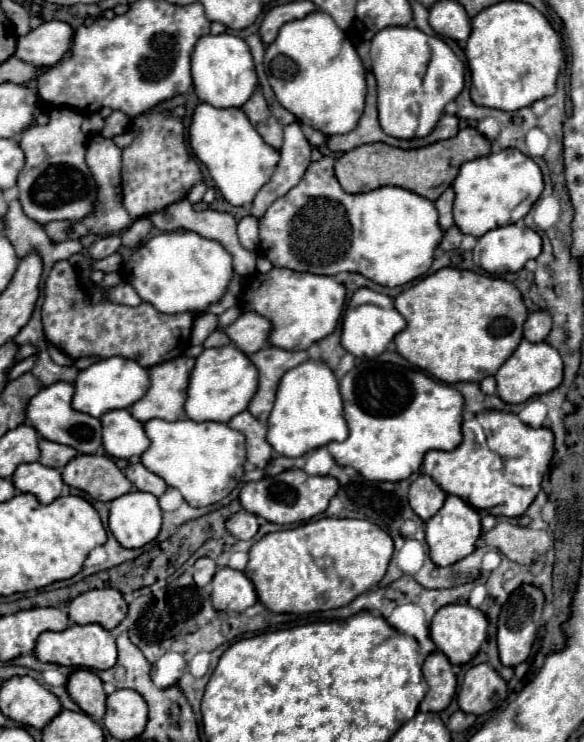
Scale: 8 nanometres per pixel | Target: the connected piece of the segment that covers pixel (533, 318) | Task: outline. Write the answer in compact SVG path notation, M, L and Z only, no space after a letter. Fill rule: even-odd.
M537 310L533 314L529 314L525 328L523 328L523 336L529 342L543 342L547 338L547 334L551 332L551 316L543 310Z

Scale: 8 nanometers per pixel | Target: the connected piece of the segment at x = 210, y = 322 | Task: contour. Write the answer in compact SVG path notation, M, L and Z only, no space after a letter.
M201 314L195 318L195 324L193 324L193 334L191 334L191 344L203 344L203 340L215 332L219 326L217 322L217 316L215 314Z

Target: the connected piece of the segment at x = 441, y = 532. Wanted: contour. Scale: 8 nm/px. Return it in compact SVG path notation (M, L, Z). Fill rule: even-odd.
M449 496L443 504L443 508L425 524L427 532L427 544L429 544L429 556L437 566L451 566L465 556L469 556L475 550L475 542L481 536L481 516L463 502L459 496Z

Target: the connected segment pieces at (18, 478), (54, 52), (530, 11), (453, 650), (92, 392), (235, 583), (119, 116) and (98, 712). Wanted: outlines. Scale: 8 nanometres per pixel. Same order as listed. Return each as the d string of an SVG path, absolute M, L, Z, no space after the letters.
M39 462L21 464L11 480L19 492L29 492L43 504L51 504L55 498L59 498L63 488L61 474L55 468L43 466Z
M43 22L39 28L31 30L27 36L17 40L15 56L33 66L51 68L57 62L61 62L65 54L71 50L73 34L75 32L67 22Z
M499 2L487 10L481 10L473 18L473 32L467 40L465 56L471 70L471 100L479 106L513 112L555 94L555 84L563 62L563 48L557 32L537 8L525 2Z
M465 602L443 606L441 610L437 610L437 614L431 620L431 640L449 658L451 664L471 662L477 656L485 638L487 638L487 618L485 618L485 614L481 610L465 604Z
M113 356L113 358L99 360L99 362L91 364L89 368L81 370L73 386L75 386L73 408L79 412L85 412L85 414L91 414L93 418L99 418L107 410L129 408L139 398L143 398L143 394L147 392L147 386L149 386L149 376L147 376L147 368L139 366L135 360Z
M221 568L213 576L211 586L213 586L211 602L215 610L243 612L257 602L255 588L251 586L251 580L245 576L245 572L233 568Z
M113 112L107 120L105 120L105 126L103 126L103 130L101 130L101 134L105 136L105 138L113 138L113 136L117 136L117 134L123 134L127 128L129 128L129 124L131 124L131 120L123 114L123 112Z
M85 668L75 670L67 680L67 692L85 714L89 714L97 720L103 720L105 710L107 710L107 706L105 706L107 694L105 694L103 682L97 674L93 674L91 670L85 670Z

